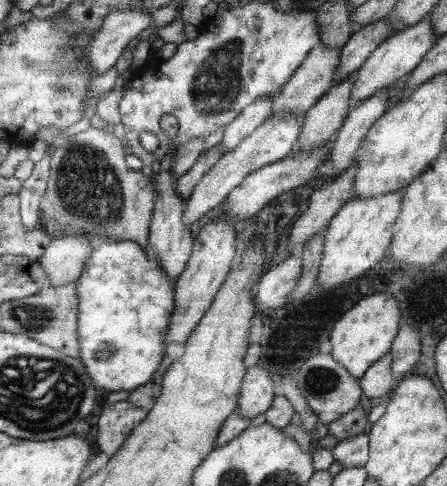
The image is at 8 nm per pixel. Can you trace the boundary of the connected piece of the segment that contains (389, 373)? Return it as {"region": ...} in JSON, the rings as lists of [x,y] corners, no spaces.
{"region":[[[389,352],[389,355],[373,363],[360,378],[359,384],[367,398],[385,398],[386,393],[391,390],[391,386],[393,386],[395,381],[392,362],[393,356]]]}

